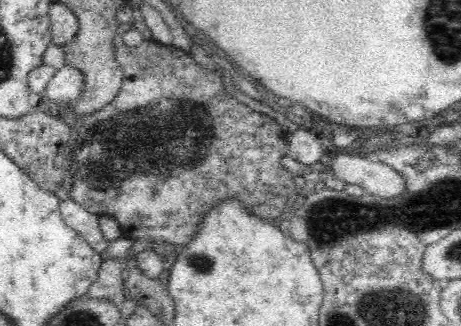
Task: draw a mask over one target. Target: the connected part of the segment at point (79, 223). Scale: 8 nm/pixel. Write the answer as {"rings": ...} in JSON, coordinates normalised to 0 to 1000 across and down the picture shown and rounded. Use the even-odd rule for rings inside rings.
{"rings":[[[152,607],[130,610],[128,644],[150,699],[182,724],[213,779],[230,770],[234,736],[221,721],[215,699],[213,660],[187,647],[171,623]]]}

